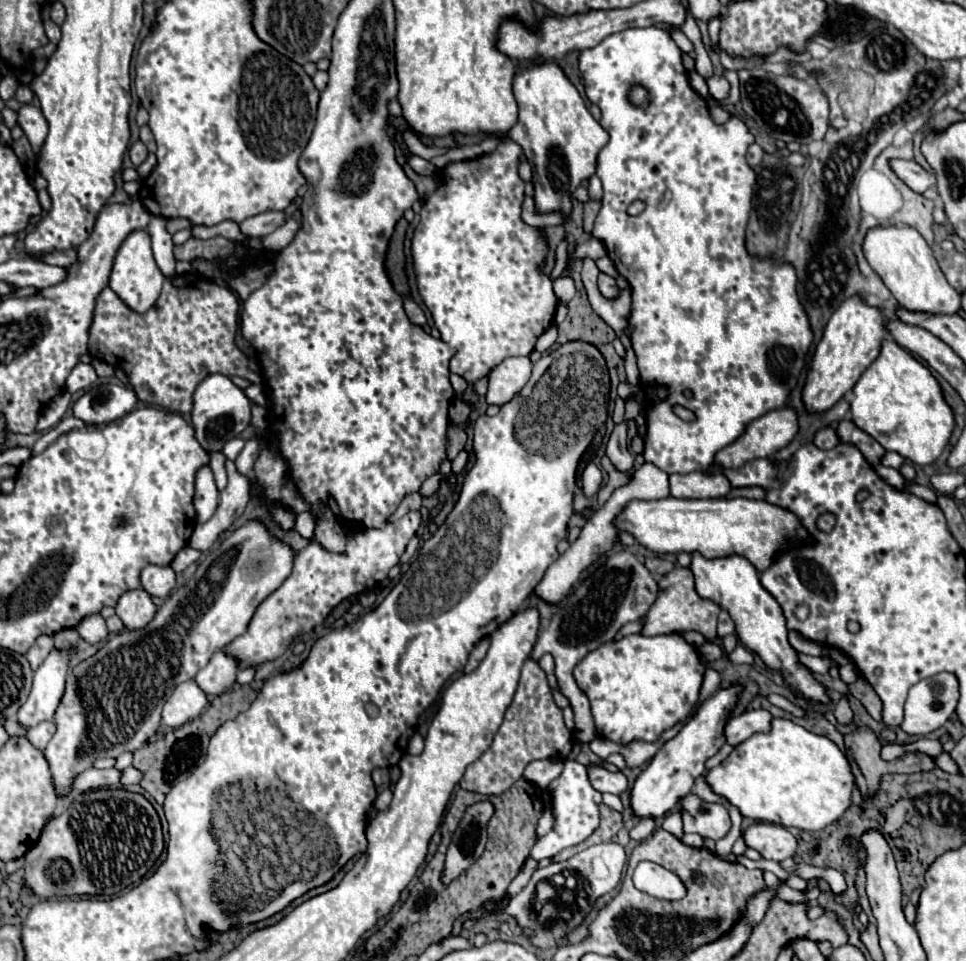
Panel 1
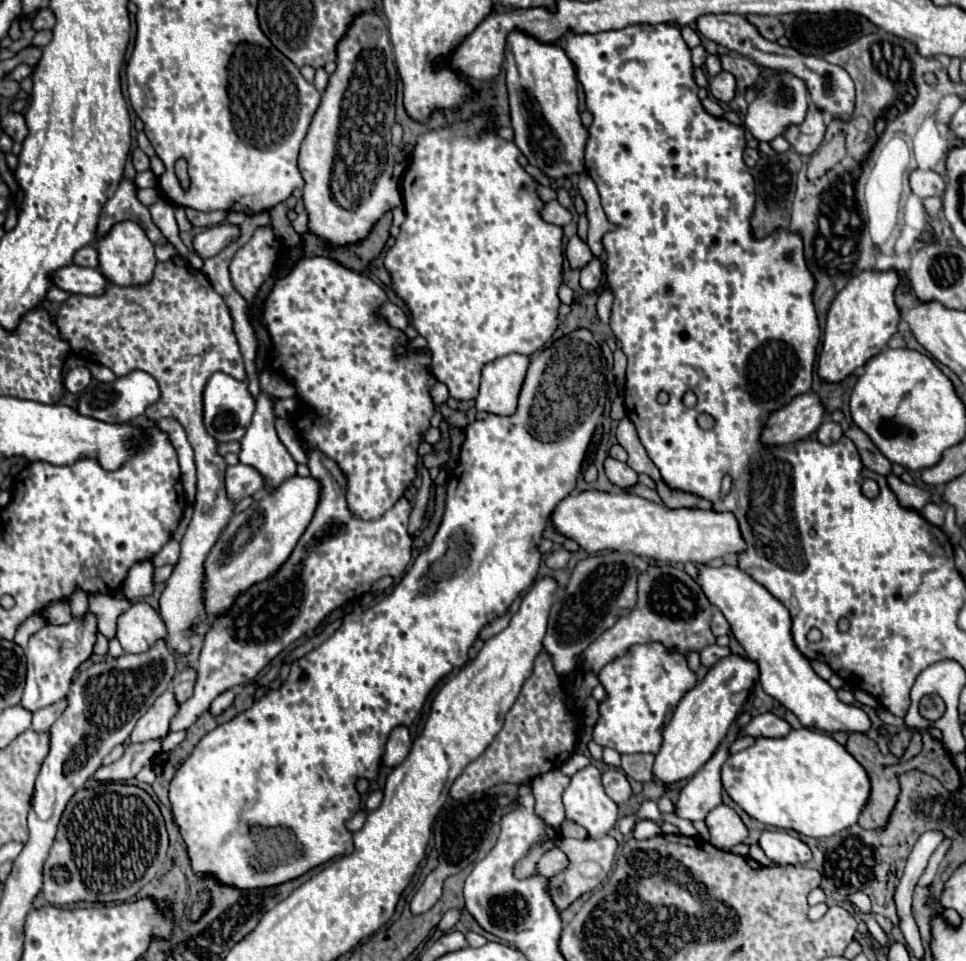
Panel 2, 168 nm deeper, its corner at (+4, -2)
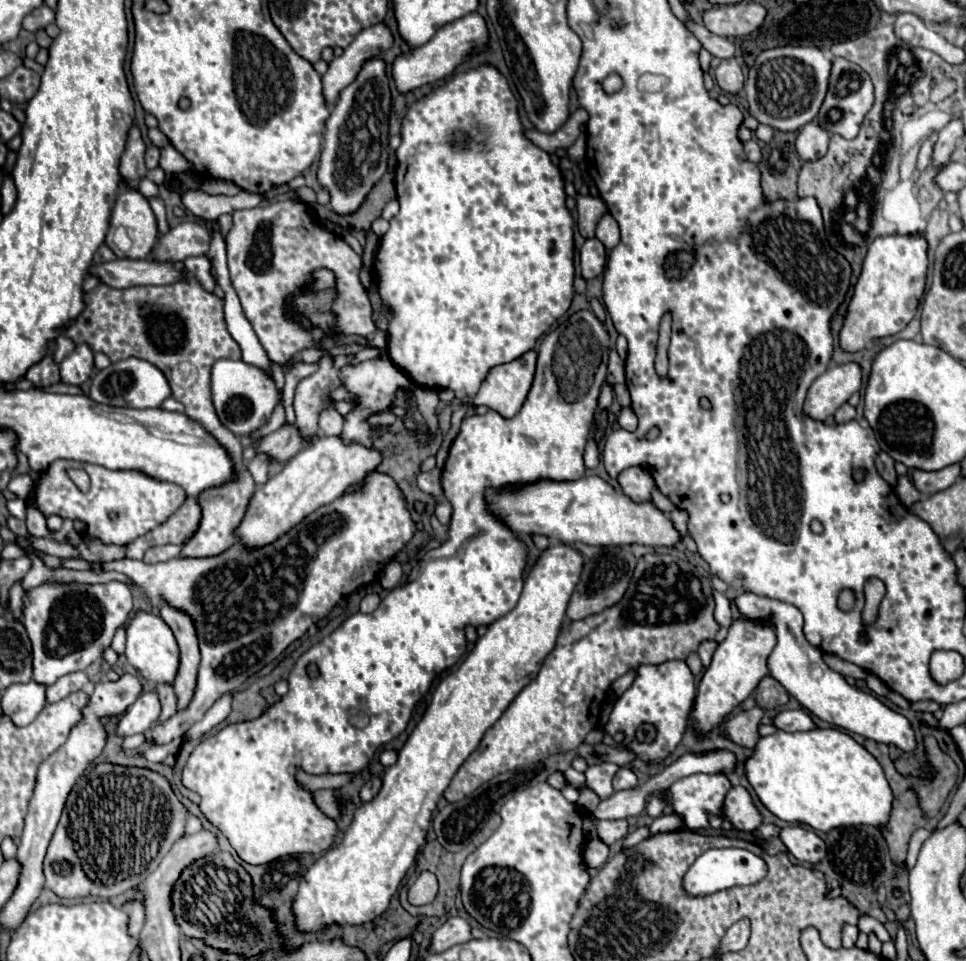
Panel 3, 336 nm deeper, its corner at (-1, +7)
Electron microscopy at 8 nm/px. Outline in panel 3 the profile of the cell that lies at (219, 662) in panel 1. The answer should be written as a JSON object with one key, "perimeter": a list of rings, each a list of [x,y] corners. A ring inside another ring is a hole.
{"perimeter":[[[160,684],[156,688],[158,696],[160,696],[160,702],[162,702],[162,714],[158,718],[158,722],[164,722],[168,720],[168,716],[172,716],[176,710],[178,710],[178,698],[176,698],[176,692],[174,692],[174,686],[172,684]]]}

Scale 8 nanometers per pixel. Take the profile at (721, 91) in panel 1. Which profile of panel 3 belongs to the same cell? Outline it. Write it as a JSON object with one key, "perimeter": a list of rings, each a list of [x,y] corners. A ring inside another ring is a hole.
{"perimeter":[[[734,58],[722,60],[720,66],[716,68],[716,82],[724,92],[736,94],[744,86],[744,74],[742,74],[740,64]]]}

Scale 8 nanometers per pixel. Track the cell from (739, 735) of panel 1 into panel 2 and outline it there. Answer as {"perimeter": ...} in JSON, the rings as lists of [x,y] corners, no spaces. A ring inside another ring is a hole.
{"perimeter":[[[763,713],[751,719],[751,723],[739,733],[743,735],[753,735],[753,737],[785,737],[791,731],[791,725],[777,717],[775,713]]]}

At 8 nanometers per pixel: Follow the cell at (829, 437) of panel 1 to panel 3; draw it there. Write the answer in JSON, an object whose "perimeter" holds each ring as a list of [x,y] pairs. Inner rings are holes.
{"perimeter":[[[844,404],[836,410],[834,420],[836,420],[836,424],[844,424],[844,422],[850,422],[854,416],[856,416],[856,410],[850,404]]]}

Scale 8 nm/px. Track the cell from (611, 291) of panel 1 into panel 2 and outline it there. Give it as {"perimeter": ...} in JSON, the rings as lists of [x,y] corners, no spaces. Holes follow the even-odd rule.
{"perimeter":[[[593,257],[585,267],[581,267],[581,279],[579,279],[581,287],[585,291],[595,291],[601,287],[603,283],[603,267],[599,257]]]}

